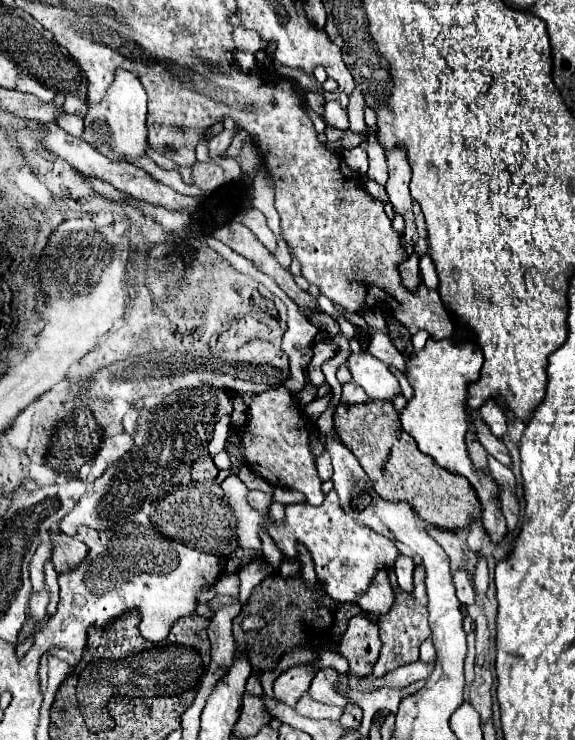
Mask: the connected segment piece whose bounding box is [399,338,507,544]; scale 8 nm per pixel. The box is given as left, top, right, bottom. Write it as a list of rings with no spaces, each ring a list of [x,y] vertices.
[[[427,340],[425,348],[417,354],[413,354],[407,360],[405,376],[413,388],[413,398],[407,402],[407,406],[399,412],[399,420],[407,434],[411,434],[419,446],[419,450],[435,460],[441,468],[465,476],[473,488],[479,494],[479,502],[483,506],[483,524],[489,532],[493,544],[499,542],[499,538],[505,536],[507,526],[505,518],[499,508],[497,498],[497,486],[489,478],[489,472],[477,472],[469,458],[465,448],[465,432],[467,432],[467,384],[475,382],[479,378],[483,366],[481,348],[473,342],[453,344],[451,340]]]

